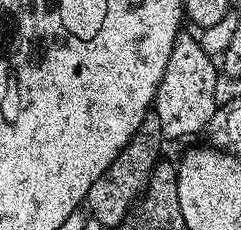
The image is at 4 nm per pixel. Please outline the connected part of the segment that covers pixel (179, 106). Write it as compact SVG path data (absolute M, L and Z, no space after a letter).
M179 33L173 44L172 54L168 58L168 65L164 70L152 107L160 120L163 139L167 141L196 134L201 129L203 131L218 107L217 65L213 57L203 50L199 39L195 35L190 36L186 33Z

